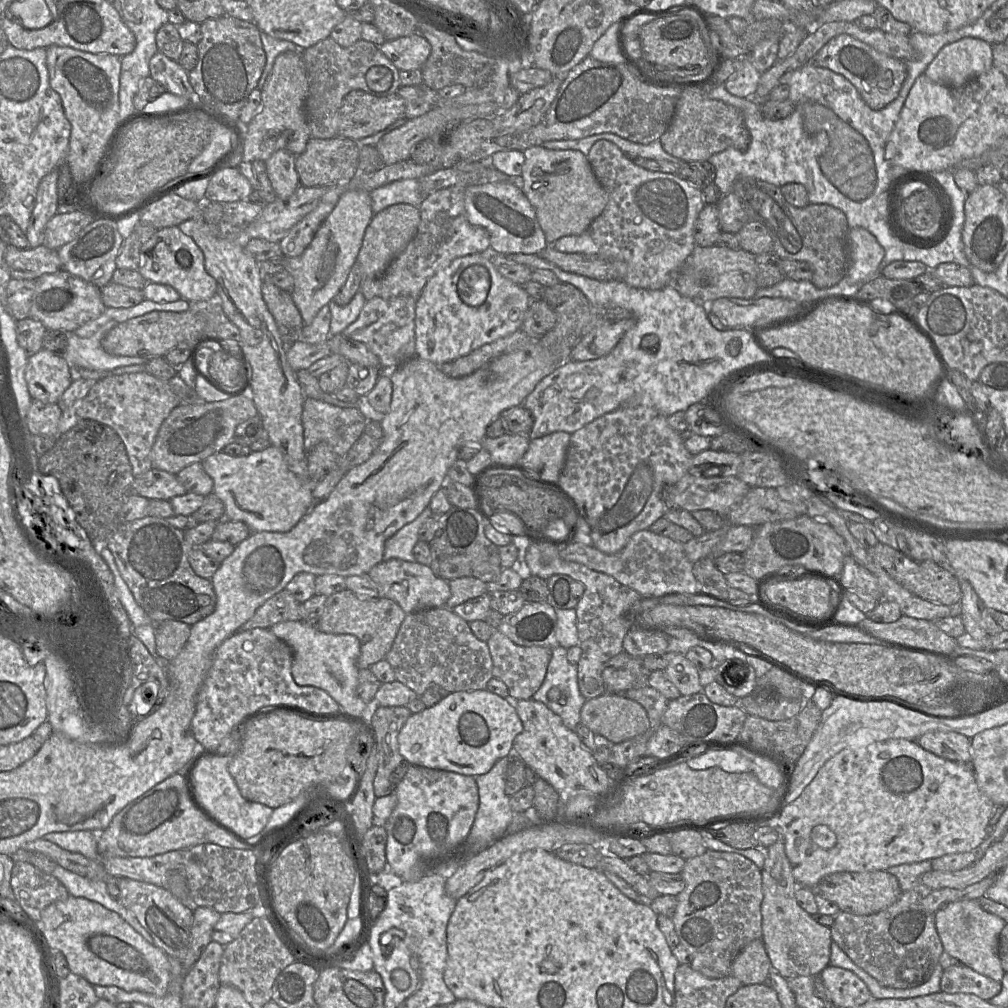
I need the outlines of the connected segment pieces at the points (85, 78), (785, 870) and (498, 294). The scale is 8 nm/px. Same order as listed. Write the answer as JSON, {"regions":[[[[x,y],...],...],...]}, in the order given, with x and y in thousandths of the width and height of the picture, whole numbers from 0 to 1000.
{"regions":[[[[51,45],[46,48],[46,64],[50,85],[59,93],[63,113],[70,124],[64,161],[72,181],[80,181],[94,169],[102,147],[118,120],[120,57]]],[[[774,829],[768,837],[761,841],[755,870],[757,886],[755,932],[766,961],[780,971],[813,967],[823,954],[824,924],[822,920],[813,917],[792,898],[788,887],[792,877],[779,846],[778,833]]],[[[472,251],[450,257],[432,271],[414,296],[412,313],[412,353],[435,363],[457,355],[475,344],[502,334],[517,325],[528,297],[517,283],[499,275],[483,251]]]]}

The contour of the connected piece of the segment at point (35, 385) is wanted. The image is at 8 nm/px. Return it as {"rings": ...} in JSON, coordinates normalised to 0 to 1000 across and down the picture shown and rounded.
{"rings":[[[42,345],[29,351],[25,376],[32,396],[58,400],[71,379],[70,364],[61,350]]]}

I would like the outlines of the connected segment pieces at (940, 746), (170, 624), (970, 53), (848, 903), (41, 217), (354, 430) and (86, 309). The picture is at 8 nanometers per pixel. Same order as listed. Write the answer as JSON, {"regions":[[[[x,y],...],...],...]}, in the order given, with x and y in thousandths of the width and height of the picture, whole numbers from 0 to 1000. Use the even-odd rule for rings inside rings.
{"regions":[[[[920,726],[910,733],[912,739],[926,748],[947,756],[962,758],[963,733],[949,726]]],[[[163,616],[154,620],[154,637],[156,649],[167,656],[172,655],[183,643],[188,622],[182,617]]],[[[957,37],[937,46],[917,73],[927,82],[949,87],[984,66],[984,45],[972,39]]],[[[879,863],[828,865],[817,869],[805,882],[828,896],[833,904],[849,908],[863,908],[877,903],[890,894],[895,886],[890,870]]],[[[54,167],[39,182],[35,204],[30,214],[26,230],[29,241],[28,246],[36,246],[43,243],[46,223],[58,209],[58,176],[59,168]]],[[[303,395],[300,422],[304,448],[315,439],[323,438],[336,453],[340,453],[361,428],[364,419],[361,407],[364,406],[355,404],[339,405],[318,397]]],[[[61,268],[43,272],[36,277],[29,314],[40,318],[46,326],[74,328],[82,321],[98,314],[104,308],[99,286]]]]}

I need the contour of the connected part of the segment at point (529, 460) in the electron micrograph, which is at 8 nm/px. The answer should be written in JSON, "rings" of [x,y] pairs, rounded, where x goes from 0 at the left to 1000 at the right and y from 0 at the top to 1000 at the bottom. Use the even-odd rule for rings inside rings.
{"rings":[[[553,428],[526,437],[525,443],[513,463],[525,474],[540,480],[553,479],[561,459],[565,432]]]}

